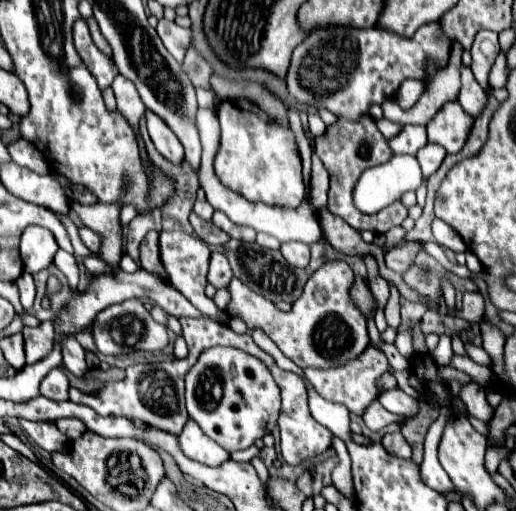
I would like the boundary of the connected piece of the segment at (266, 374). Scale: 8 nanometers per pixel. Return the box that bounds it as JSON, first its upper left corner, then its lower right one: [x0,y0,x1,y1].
[186,347,280,453]

